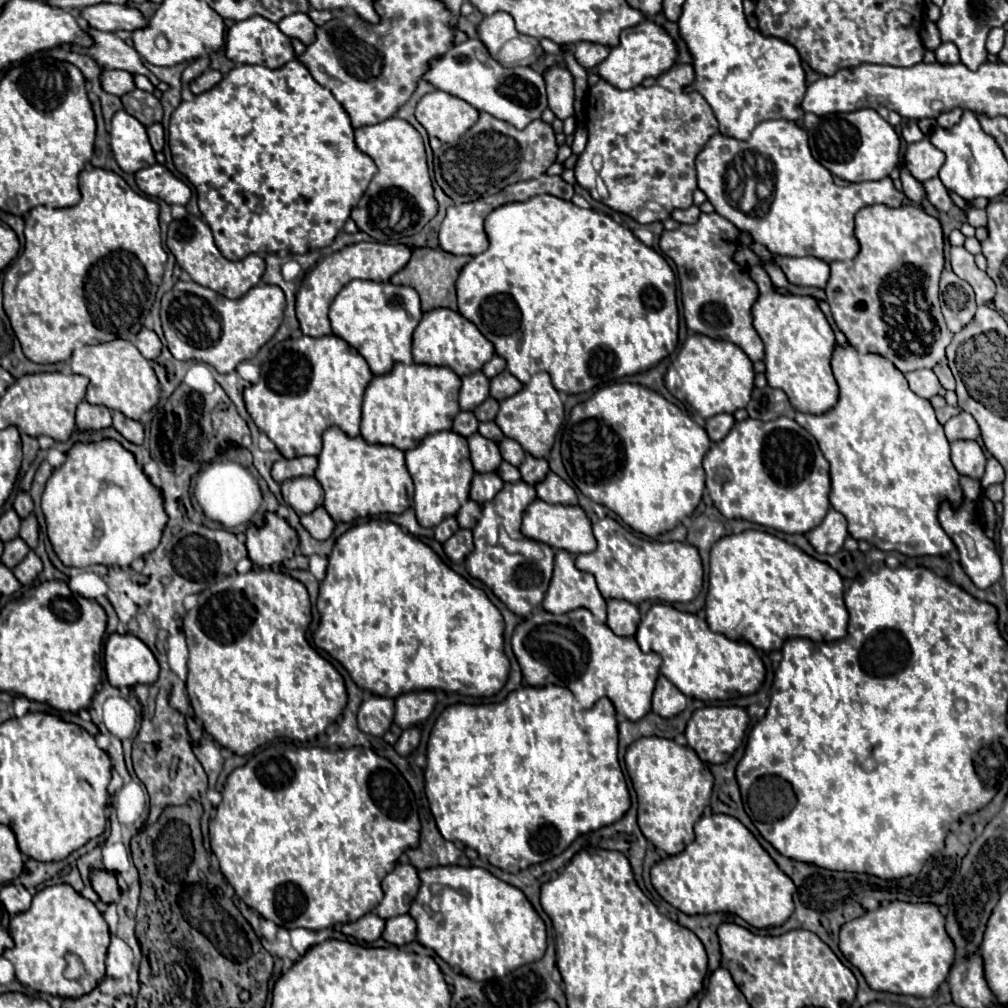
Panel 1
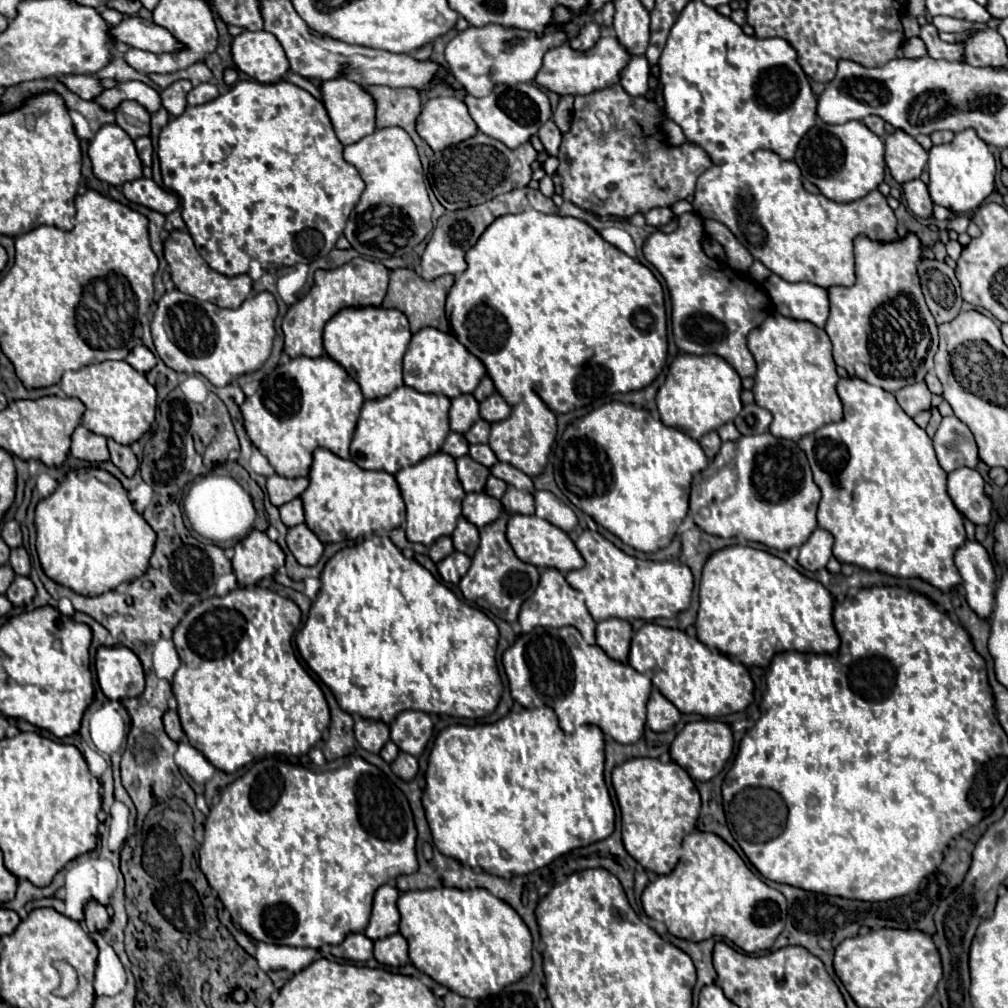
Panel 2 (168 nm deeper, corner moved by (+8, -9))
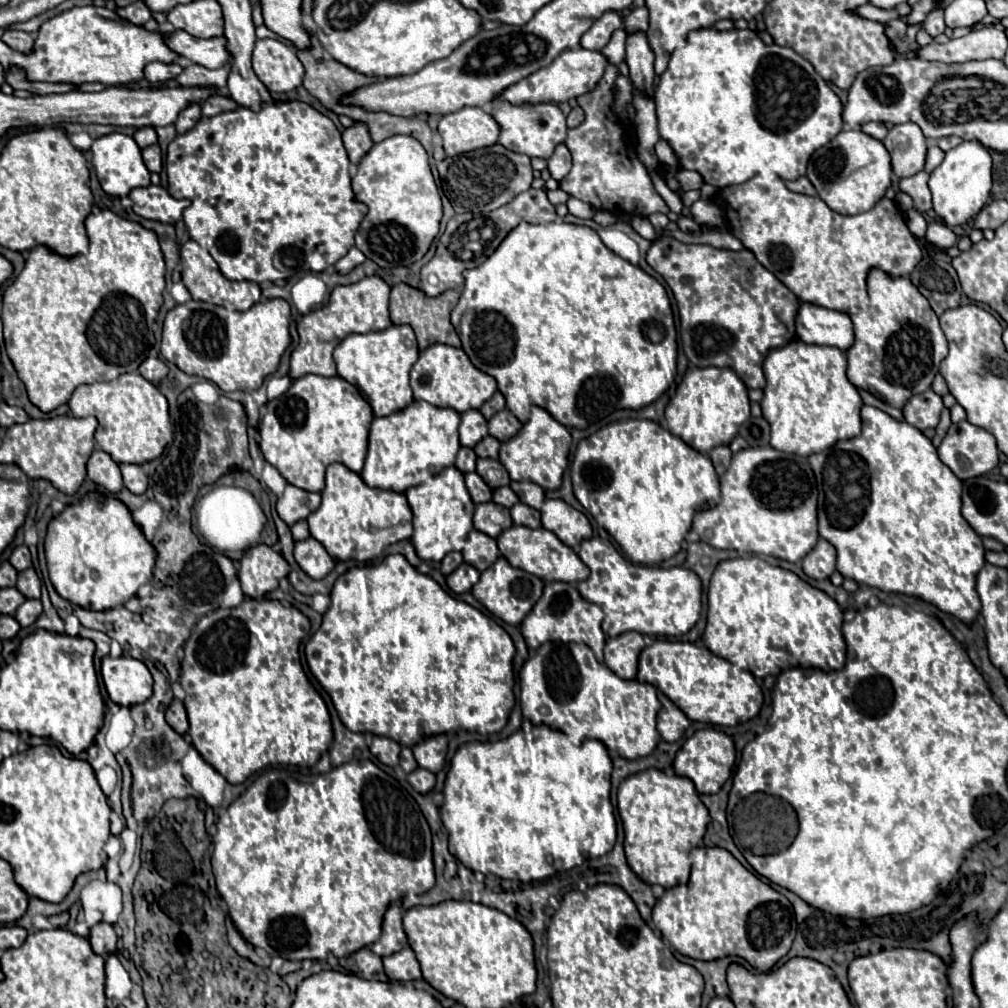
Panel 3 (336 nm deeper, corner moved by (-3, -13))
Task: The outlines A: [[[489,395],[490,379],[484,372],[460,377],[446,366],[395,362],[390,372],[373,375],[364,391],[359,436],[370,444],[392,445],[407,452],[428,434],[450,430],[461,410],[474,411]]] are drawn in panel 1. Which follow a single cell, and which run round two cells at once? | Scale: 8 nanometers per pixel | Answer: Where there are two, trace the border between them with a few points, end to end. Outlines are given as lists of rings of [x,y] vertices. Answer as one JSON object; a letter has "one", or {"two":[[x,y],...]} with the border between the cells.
{"A":{"two":[[461,377],[458,394],[458,404],[461,409]]}}

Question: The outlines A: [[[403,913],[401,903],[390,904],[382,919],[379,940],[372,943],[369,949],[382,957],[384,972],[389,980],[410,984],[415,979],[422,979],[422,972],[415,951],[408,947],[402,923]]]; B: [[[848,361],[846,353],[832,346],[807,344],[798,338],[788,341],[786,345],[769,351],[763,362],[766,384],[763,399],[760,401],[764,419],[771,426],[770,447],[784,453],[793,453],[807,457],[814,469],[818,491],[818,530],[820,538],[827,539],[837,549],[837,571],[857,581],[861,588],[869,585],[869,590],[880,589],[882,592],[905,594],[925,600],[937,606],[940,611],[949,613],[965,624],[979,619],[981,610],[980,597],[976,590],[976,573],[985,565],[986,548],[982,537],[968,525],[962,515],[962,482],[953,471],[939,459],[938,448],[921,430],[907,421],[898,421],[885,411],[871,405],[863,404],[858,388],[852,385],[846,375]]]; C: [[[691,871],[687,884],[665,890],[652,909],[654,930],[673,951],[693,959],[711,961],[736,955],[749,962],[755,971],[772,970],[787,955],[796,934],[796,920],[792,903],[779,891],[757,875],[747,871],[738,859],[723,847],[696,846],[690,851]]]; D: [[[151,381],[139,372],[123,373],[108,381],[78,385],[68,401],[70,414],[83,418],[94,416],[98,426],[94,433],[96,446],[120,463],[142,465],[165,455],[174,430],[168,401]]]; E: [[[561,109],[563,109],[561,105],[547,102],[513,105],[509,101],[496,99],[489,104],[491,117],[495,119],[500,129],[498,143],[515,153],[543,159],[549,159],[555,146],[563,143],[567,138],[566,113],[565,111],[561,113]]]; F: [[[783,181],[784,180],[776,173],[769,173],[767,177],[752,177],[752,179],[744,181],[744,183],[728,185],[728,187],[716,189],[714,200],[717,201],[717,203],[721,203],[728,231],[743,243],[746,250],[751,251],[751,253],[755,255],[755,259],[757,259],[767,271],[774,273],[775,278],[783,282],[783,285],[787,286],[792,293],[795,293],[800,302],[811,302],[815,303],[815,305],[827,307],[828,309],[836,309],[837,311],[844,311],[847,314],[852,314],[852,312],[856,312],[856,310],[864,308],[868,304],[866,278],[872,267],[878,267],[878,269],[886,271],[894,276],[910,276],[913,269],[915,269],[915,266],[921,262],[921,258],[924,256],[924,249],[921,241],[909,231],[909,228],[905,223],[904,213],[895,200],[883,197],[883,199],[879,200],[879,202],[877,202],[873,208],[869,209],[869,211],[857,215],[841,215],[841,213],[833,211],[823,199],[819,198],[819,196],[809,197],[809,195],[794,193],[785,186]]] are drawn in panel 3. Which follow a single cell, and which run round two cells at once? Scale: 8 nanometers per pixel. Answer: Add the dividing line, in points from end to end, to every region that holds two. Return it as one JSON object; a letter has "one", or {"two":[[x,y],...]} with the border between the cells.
{"A":{"two":[[407,946],[404,945],[398,950],[387,953],[382,957]]},"B":{"two":[[863,405],[859,408],[861,429],[854,436],[839,439],[830,447],[807,457]]},"C":"one","D":"one","E":"one","F":"one"}

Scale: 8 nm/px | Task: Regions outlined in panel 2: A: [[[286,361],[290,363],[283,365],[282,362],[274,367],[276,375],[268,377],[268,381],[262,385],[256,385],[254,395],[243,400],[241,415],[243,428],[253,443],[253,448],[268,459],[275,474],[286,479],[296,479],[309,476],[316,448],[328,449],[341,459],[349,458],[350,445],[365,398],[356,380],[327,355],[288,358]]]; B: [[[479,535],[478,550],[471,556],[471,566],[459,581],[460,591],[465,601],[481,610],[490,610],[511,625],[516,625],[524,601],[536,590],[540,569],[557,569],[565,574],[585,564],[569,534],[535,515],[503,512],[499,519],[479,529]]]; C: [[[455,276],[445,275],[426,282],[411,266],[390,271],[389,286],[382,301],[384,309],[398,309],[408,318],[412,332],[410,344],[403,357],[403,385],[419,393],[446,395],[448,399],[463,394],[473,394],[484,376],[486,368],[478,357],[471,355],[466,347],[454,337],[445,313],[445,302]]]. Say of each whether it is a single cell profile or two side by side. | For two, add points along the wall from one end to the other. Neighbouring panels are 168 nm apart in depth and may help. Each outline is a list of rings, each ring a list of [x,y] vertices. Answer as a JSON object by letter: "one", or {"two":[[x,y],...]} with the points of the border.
{"A":"one","B":{"two":[[509,514],[505,522],[505,538],[509,546],[521,560],[529,562],[539,569]]},"C":{"two":[[450,332],[426,326],[413,334]]}}

